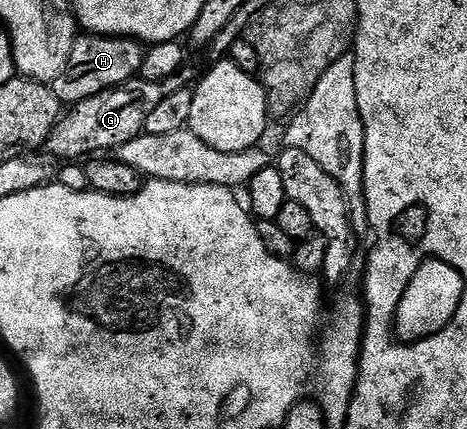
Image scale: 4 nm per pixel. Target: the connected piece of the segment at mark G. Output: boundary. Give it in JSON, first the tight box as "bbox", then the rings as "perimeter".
{"bbox":[45,67,200,163],"perimeter":[[[183,67],[173,75],[168,75],[168,79],[159,81],[126,81],[120,87],[109,89],[100,95],[92,95],[92,99],[84,99],[69,106],[46,140],[45,152],[59,162],[78,163],[83,159],[105,154],[102,153],[105,149],[117,151],[124,143],[142,136],[148,123],[148,115],[152,115],[153,109],[160,107],[160,103],[164,103],[168,95],[176,95],[176,91],[191,88],[199,80],[200,73],[190,68]]]}

